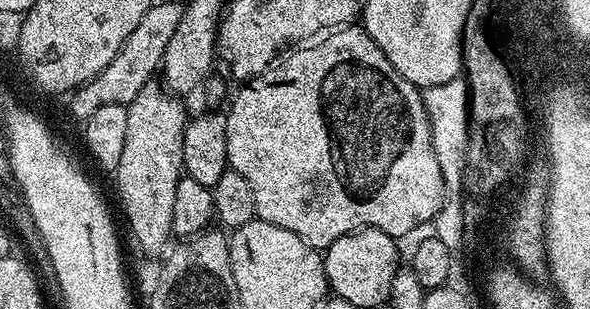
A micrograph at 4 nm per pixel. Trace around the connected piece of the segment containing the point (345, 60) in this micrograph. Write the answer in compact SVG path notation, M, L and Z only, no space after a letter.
M349 24L343 28L337 28L327 36L321 37L319 40L313 41L311 44L305 45L303 48L296 48L287 56L281 57L279 61L268 67L263 74L257 74L245 81L244 86L232 98L232 107L226 110L226 156L231 169L237 170L239 174L246 180L246 184L250 184L250 192L254 192L254 208L256 209L256 218L262 222L270 224L278 224L278 228L286 228L290 232L297 234L302 241L308 246L313 246L318 251L327 250L330 244L334 244L334 240L338 240L342 236L352 234L356 230L365 228L370 230L381 230L389 234L391 238L403 239L403 234L411 232L415 226L420 226L423 222L431 223L440 205L444 203L444 181L442 180L442 172L438 168L438 156L434 156L434 144L432 143L432 133L430 132L430 124L428 123L428 113L424 107L424 95L414 84L410 84L402 75L394 68L394 64L390 64L390 60L386 60L386 56L382 52L382 48L378 48L378 44L374 39L365 32L359 25Z

